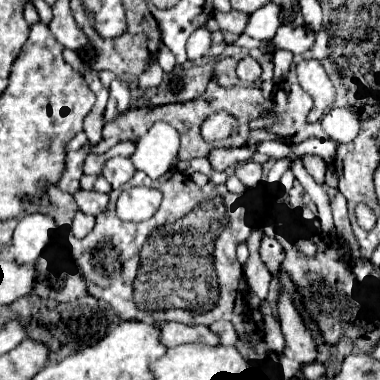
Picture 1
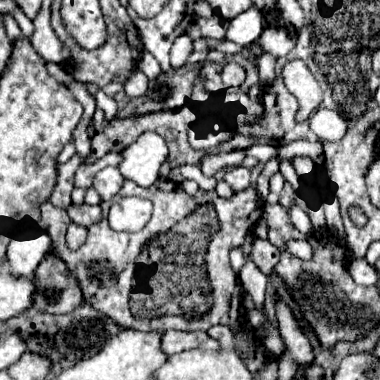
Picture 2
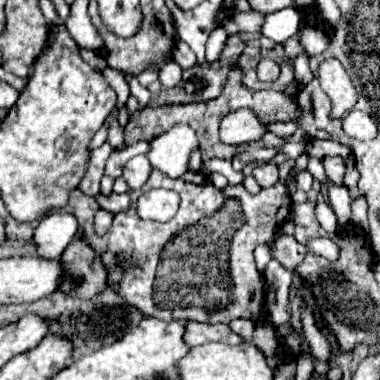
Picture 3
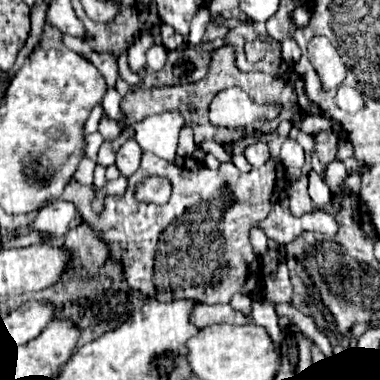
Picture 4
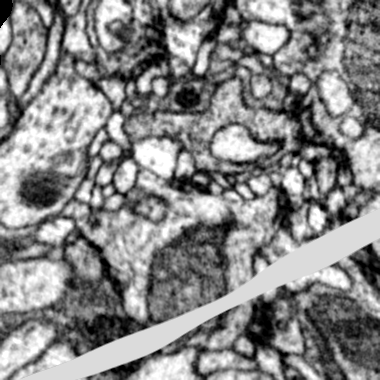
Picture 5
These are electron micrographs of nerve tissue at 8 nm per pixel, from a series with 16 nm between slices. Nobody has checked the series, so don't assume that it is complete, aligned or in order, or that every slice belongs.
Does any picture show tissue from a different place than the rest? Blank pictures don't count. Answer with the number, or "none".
none

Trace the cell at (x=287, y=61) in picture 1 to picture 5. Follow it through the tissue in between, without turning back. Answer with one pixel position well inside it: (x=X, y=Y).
(x=300, y=86)

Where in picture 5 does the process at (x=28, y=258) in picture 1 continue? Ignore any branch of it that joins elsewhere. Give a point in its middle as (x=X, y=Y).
(x=53, y=232)

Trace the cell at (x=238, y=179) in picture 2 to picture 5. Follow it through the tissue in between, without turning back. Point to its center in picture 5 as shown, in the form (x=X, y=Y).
(x=261, y=184)

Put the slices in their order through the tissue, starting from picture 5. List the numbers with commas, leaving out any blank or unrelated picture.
5, 4, 3, 2, 1

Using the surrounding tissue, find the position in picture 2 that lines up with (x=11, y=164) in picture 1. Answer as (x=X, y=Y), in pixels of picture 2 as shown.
(x=1, y=180)

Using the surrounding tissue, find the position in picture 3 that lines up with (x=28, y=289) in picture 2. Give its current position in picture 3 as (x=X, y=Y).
(x=52, y=274)

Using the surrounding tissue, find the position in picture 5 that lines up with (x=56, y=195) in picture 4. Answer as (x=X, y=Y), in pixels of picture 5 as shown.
(x=56, y=212)

